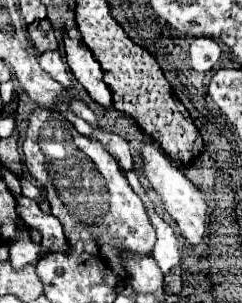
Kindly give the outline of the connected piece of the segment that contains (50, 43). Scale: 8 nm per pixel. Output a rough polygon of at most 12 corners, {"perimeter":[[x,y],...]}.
{"perimeter":[[47,18],[29,24],[29,36],[39,54],[57,48]]}

